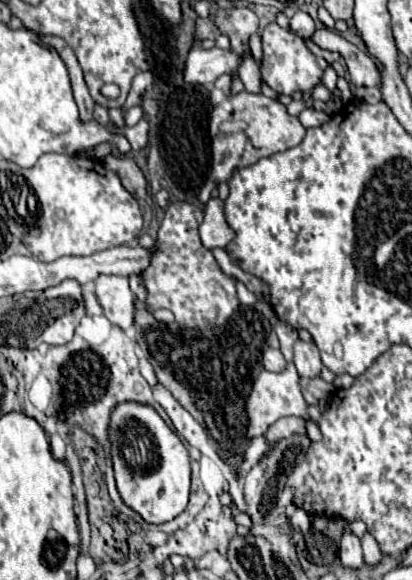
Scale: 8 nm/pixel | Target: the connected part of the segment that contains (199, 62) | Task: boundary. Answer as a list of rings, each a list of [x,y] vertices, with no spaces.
[[[192,47],[184,65],[184,81],[208,85],[214,83],[222,73],[234,71],[238,63],[240,57],[232,51],[222,51],[218,47],[208,51],[202,47]]]

